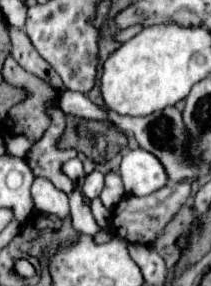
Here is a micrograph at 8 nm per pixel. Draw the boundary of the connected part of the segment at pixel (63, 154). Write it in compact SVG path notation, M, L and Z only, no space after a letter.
M51 107L51 127L45 131L43 139L39 139L39 143L33 145L31 153L27 155L27 163L31 165L35 175L43 175L51 179L51 183L63 193L71 193L73 183L61 173L61 165L63 161L73 159L77 151L57 147L63 131L65 131L65 115L59 107Z

